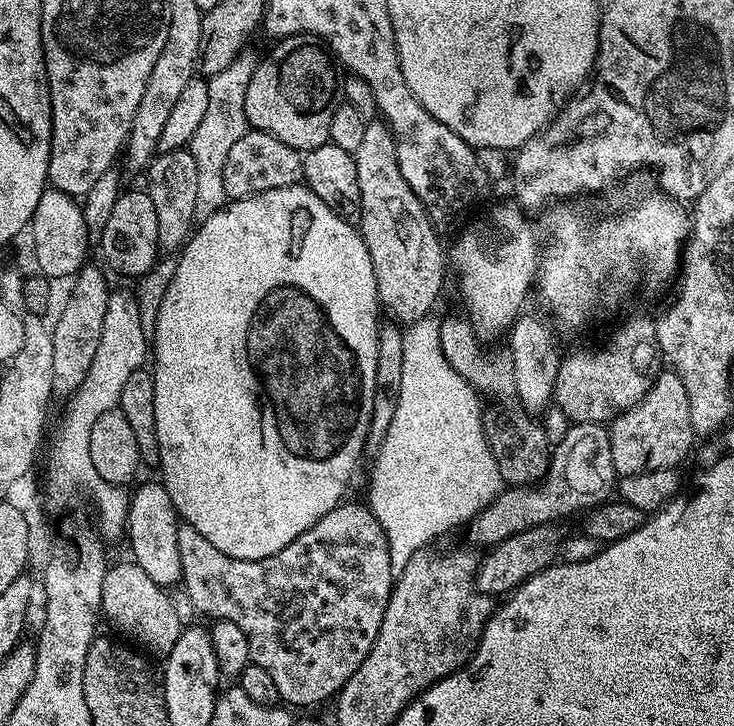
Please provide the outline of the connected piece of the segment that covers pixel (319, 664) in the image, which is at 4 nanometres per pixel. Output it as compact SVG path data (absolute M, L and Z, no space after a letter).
M348 503L337 504L321 520L314 522L314 526L310 526L310 530L298 534L298 538L294 538L294 542L286 544L282 550L269 552L268 556L261 560L230 558L226 554L222 554L222 550L218 550L218 546L210 546L210 542L206 542L206 538L202 538L202 534L198 534L198 530L194 530L194 526L189 524L181 523L178 530L178 562L182 562L182 589L184 588L185 594L188 595L189 602L202 615L212 616L213 621L234 622L234 626L238 626L238 630L242 630L242 634L246 634L251 663L262 666L262 670L266 670L266 674L270 674L270 678L274 678L274 686L278 686L281 701L288 706L297 704L300 708L308 708L311 704L322 703L323 700L331 701L344 689L346 682L354 674L354 670L358 670L358 666L362 666L366 654L370 654L370 650L374 646L374 638L378 638L382 618L386 614L388 599L392 597L394 573L390 566L390 550L386 546L386 534L382 534L382 526L378 526L378 518L374 518L374 514L363 503Z

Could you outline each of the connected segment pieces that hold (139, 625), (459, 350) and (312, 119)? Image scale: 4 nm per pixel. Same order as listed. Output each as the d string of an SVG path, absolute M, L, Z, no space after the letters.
M135 561L113 563L103 576L101 613L135 649L164 658L184 629L173 600L165 592Z
M448 316L440 320L442 354L454 371L467 384L472 385L485 401L493 400L496 403L496 408L490 409L489 412L487 409L484 416L484 433L494 454L494 462L498 462L498 470L505 485L535 486L548 473L550 445L546 440L544 425L520 405L514 386L512 361L507 355L500 353L499 356L498 353L483 348L480 345L481 337L472 327L471 320L460 316Z
M285 36L273 44L268 57L253 70L246 89L245 118L249 129L270 134L303 154L329 143L332 110L338 103L338 64L315 36Z

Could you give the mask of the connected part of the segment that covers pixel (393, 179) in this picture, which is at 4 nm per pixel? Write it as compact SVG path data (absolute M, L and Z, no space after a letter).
M368 122L364 125L362 142L354 153L358 170L358 194L360 195L360 211L358 227L360 237L366 242L366 250L370 250L370 262L374 266L376 289L385 313L388 312L393 321L407 326L418 318L429 315L433 311L436 299L444 288L444 268L446 272L446 252L440 249L440 240L432 229L433 221L424 210L424 205L406 186L406 178L402 178L396 143L392 141L392 131L383 122Z

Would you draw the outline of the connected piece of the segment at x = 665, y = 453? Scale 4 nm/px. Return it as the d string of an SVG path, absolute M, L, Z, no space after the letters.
M664 370L653 379L650 390L630 410L611 421L608 428L610 438L610 455L614 457L614 466L620 476L633 476L650 470L676 468L692 452L692 440L697 439L690 422L690 402L686 398L686 386L682 386L682 378L674 370Z

